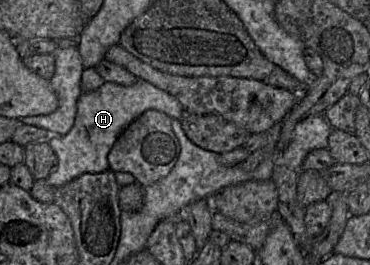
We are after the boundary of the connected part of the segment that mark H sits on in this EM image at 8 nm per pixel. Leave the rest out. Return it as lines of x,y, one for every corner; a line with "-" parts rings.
142,79
131,86
105,81
94,91
82,92
71,130
63,136
50,135
48,138
58,158
57,168
46,178
48,183
58,188
84,173
110,170
108,154
115,141
134,119
148,109
156,109
175,119
184,114
181,103
174,96

